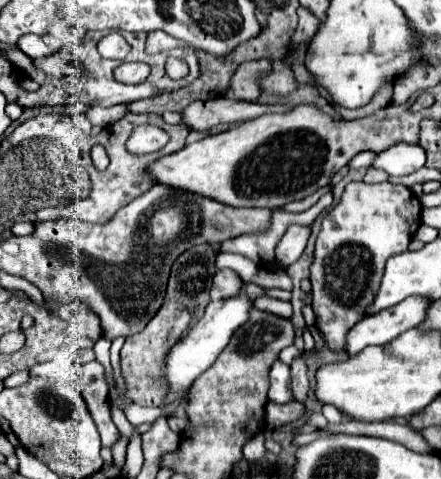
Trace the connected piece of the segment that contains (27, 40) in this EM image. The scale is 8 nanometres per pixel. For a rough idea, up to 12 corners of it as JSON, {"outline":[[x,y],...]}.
{"outline":[[26,34],[16,46],[30,58],[54,54],[62,42],[50,34]]}

